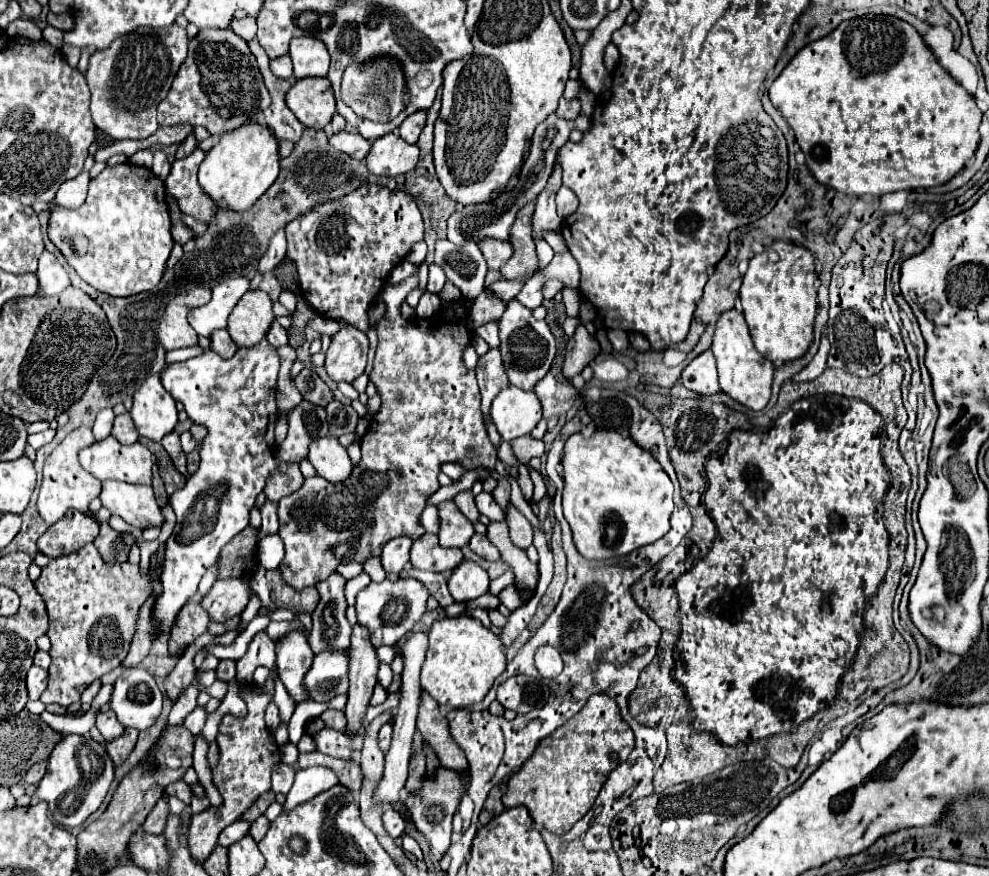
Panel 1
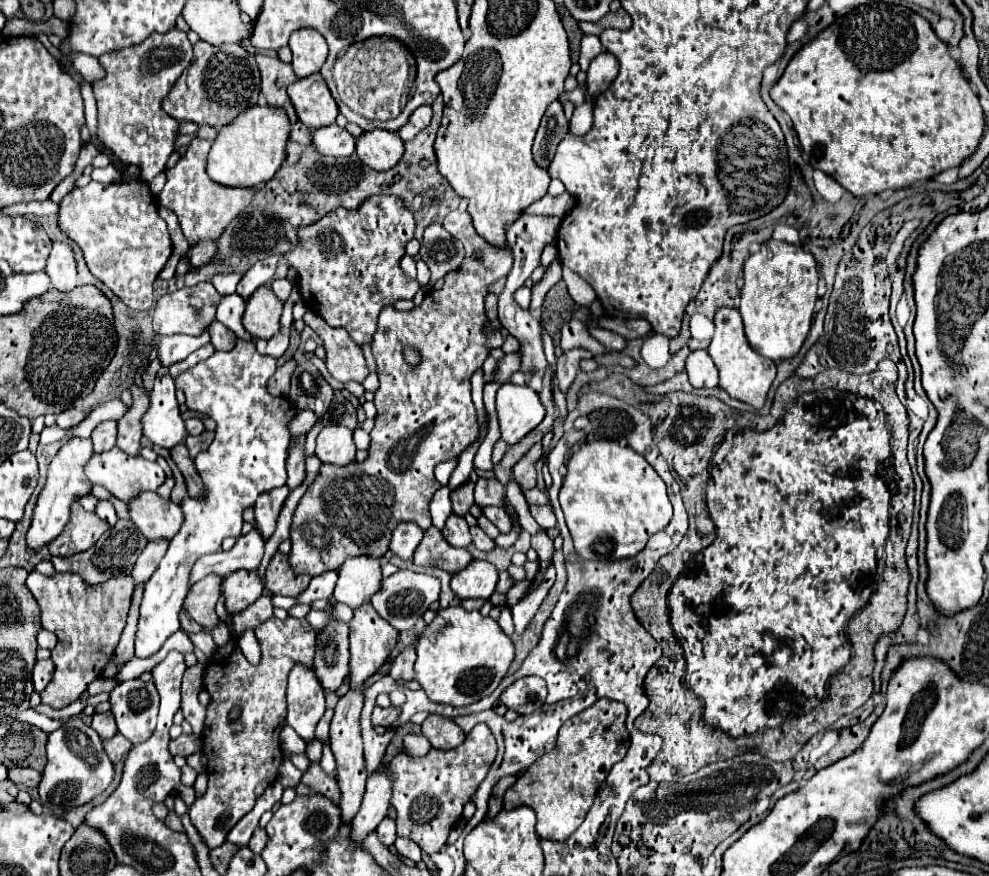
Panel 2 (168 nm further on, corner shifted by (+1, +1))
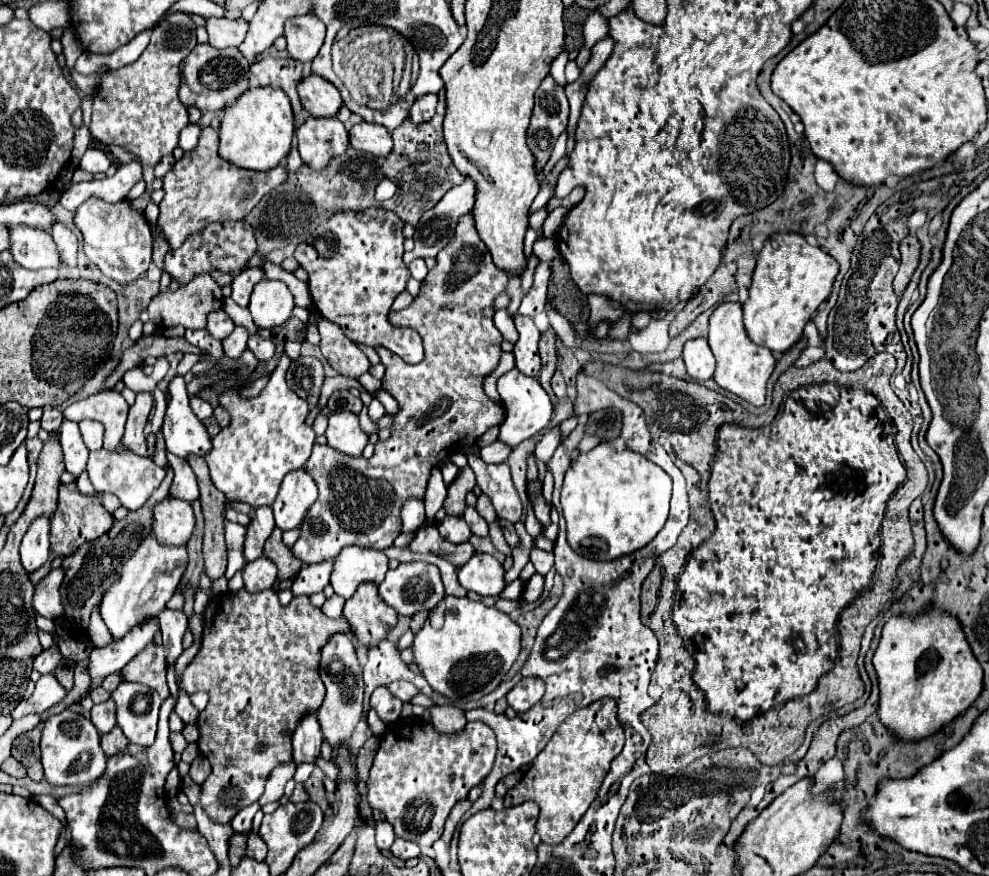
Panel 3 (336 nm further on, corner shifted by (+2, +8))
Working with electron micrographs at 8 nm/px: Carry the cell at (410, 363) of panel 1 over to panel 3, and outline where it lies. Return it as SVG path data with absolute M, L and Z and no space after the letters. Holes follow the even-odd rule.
M465 215L457 225L453 239L447 247L437 255L437 265L427 273L421 283L419 295L413 299L409 307L403 311L391 311L389 321L393 325L417 325L417 333L423 339L425 359L417 365L405 363L401 357L393 355L387 349L377 349L381 363L387 367L383 377L383 387L397 401L401 411L393 417L395 423L391 427L391 439L377 443L375 455L365 461L361 457L349 457L339 453L333 447L325 447L315 443L313 453L305 465L305 471L313 477L319 487L319 499L309 509L305 523L301 525L301 537L293 545L293 553L303 563L321 563L325 559L333 559L347 545L367 547L367 549L387 549L393 545L395 537L401 533L401 507L403 503L417 495L425 495L427 479L435 463L445 459L451 451L455 451L461 441L467 445L467 437L471 445L491 427L501 425L505 421L505 409L483 391L485 377L497 367L501 357L501 333L493 325L493 301L497 295L505 291L509 275L505 271L497 271L491 261L487 245L479 239L475 221L471 215Z

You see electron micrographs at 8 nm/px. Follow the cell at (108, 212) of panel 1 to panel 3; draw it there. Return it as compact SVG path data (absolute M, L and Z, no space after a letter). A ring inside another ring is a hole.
M87 199L75 213L75 225L85 237L85 255L111 279L131 283L147 273L151 263L151 231L141 211L131 209L129 201L101 203L101 199Z

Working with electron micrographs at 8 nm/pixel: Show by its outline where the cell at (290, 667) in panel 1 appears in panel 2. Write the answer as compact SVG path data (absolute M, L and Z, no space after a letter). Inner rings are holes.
M296 662L288 674L288 716L286 722L304 738L314 738L314 728L326 710L326 694L314 668Z

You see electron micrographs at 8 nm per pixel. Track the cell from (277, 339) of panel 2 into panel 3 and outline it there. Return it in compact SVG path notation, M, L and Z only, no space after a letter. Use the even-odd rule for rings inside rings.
M251 335L249 337L249 343L247 343L247 349L253 351L253 355L259 359L259 361L269 361L275 353L275 345L267 339L263 339L261 335Z

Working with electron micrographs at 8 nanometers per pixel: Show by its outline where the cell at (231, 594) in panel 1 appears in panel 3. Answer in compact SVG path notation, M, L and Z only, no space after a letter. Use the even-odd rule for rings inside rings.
M261 557L243 567L243 579L245 579L245 589L249 593L271 589L277 583L277 567L269 563L269 559Z

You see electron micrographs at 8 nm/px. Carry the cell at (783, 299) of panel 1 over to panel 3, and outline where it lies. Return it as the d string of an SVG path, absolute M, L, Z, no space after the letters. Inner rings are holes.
M777 233L767 239L753 271L749 299L743 303L749 339L757 345L769 347L771 351L785 353L801 339L803 329L817 307L829 299L837 273L839 263L821 247L809 245L799 233Z

